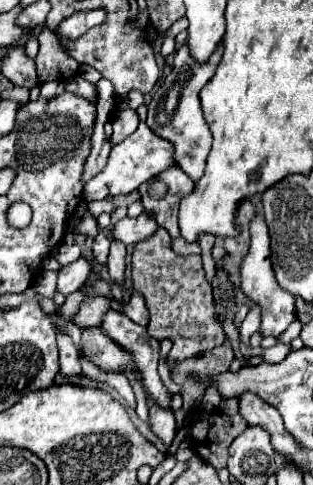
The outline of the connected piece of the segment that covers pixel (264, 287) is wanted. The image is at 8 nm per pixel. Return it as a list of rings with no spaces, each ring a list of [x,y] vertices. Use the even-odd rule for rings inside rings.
[[[257,216],[251,222],[251,248],[241,268],[241,290],[253,304],[261,306],[261,326],[259,326],[261,336],[279,336],[297,318],[295,298],[289,292],[283,292],[279,284],[275,284],[275,272],[271,268],[271,252],[269,252],[269,234],[263,216]]]

